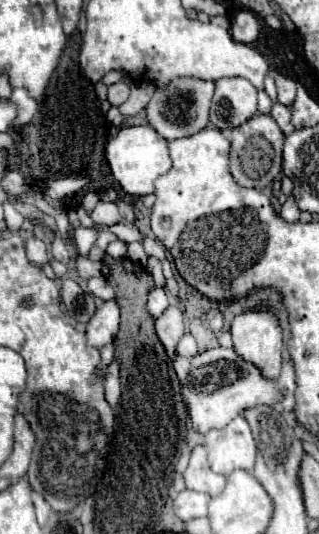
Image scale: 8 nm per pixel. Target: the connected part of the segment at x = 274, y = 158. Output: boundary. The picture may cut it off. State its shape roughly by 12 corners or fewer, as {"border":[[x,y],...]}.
{"border":[[270,115],[230,133],[230,173],[264,189],[282,171],[284,133]]}

